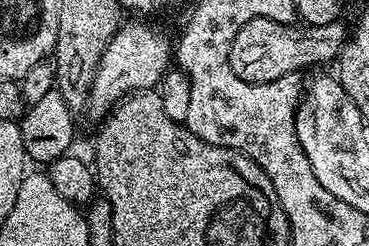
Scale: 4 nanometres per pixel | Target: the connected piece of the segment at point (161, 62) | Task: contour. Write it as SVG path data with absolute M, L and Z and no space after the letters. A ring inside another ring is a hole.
M131 19L128 23L120 24L119 30L113 35L111 42L101 55L101 63L95 72L95 78L91 84L91 96L89 98L90 112L99 113L98 115L106 115L123 100L124 97L132 93L141 93L151 91L158 86L159 80L163 78L163 74L167 72L173 61L173 41L167 38L159 29L154 29L151 25L146 25L146 20Z

